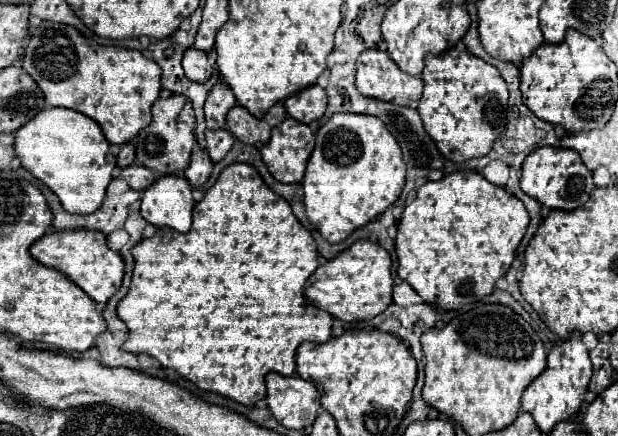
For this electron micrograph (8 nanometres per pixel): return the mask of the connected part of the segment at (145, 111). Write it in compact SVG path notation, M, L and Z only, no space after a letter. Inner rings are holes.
M43 22L29 36L21 58L23 70L39 84L45 104L77 110L93 118L109 144L125 144L151 122L151 106L159 98L159 66L139 50L101 46L77 28Z

